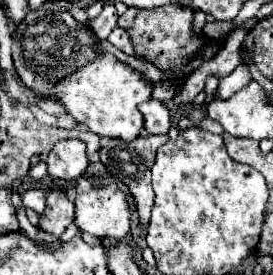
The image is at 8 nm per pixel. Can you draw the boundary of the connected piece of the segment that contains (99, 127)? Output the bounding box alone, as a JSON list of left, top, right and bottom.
[55,53,151,141]

